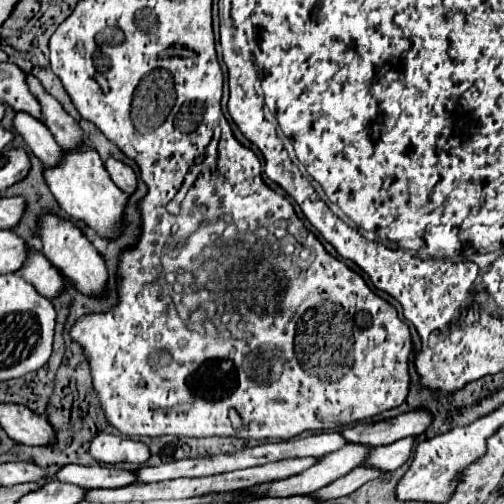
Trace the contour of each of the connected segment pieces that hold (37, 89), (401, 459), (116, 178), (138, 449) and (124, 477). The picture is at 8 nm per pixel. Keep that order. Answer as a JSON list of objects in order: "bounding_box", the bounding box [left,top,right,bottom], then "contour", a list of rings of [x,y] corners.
[{"bounding_box":[25,73,85,149],"contour":[[[25,73],[25,81],[29,85],[29,91],[41,103],[41,119],[49,127],[51,135],[61,145],[61,149],[73,149],[75,145],[79,145],[85,137],[83,137],[81,127],[73,121],[73,117],[67,115],[61,103],[43,89],[37,77],[33,77],[31,73]]]},{"bounding_box":[365,437,417,471],"contour":[[[403,437],[401,441],[395,441],[393,445],[377,447],[375,453],[369,455],[369,461],[365,465],[373,465],[373,467],[379,467],[383,471],[395,471],[397,467],[401,467],[409,461],[415,439],[417,437]]]},{"bounding_box":[105,157,137,195],"contour":[[[109,157],[109,159],[105,161],[105,169],[107,169],[107,173],[111,175],[113,183],[115,183],[121,191],[125,191],[127,195],[131,195],[131,193],[135,191],[135,187],[137,187],[137,177],[135,177],[135,173],[133,173],[133,169],[131,169],[129,165],[125,165],[125,163],[121,163],[121,161]]]},{"bounding_box":[89,433,149,465],"contour":[[[99,433],[89,447],[91,457],[97,463],[119,465],[119,463],[135,463],[141,465],[149,459],[149,449],[141,441],[133,441],[129,437]]]},{"bounding_box":[55,465,133,489],"contour":[[[65,465],[55,473],[57,481],[73,483],[83,489],[95,489],[95,487],[125,487],[133,483],[133,471],[127,469],[115,469],[115,467],[83,467],[83,465]]]}]

